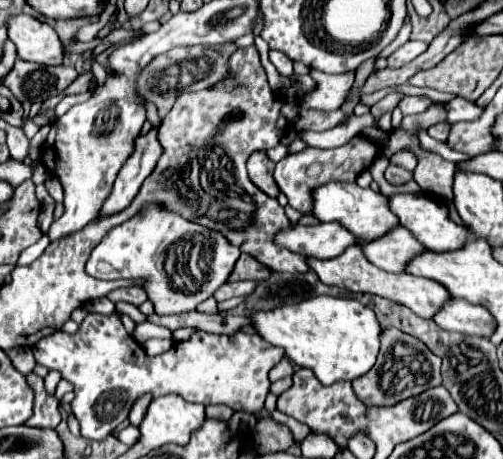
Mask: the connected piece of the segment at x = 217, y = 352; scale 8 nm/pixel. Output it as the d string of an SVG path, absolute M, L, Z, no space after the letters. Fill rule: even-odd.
M87 314L87 318L81 322L81 330L77 330L75 334L57 332L35 344L37 364L43 364L49 370L57 370L65 380L69 380L75 386L75 400L71 402L71 408L75 418L79 420L81 436L85 440L103 440L109 434L113 434L115 428L129 416L133 402L145 392L151 392L155 398L175 392L183 396L183 400L187 402L197 402L205 406L227 404L233 410L259 414L271 386L267 374L283 358L283 354L283 348L267 344L267 340L263 340L257 334L237 332L231 336L215 336L207 332L193 332L189 340L179 342L169 352L151 358L145 354L141 344L125 332L117 314Z

